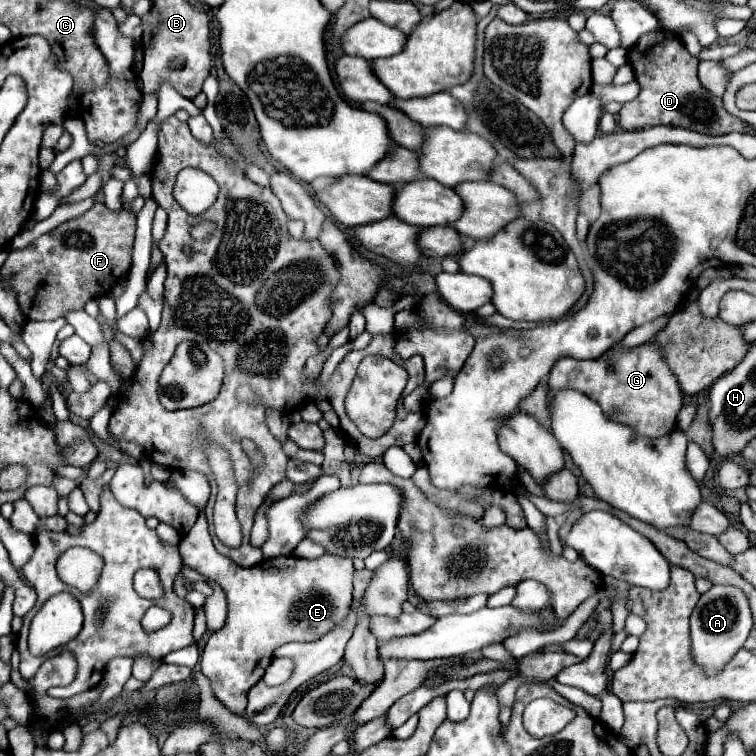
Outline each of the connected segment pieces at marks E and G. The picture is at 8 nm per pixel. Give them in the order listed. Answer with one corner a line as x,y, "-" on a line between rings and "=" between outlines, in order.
204,510
199,512
198,520
188,534
182,536
178,548
186,566
194,568
208,580
214,580
226,594
226,624
208,638
200,666
204,676
210,680
214,696
238,716
246,708
248,690
262,680
276,648
288,642
320,640
350,612
354,574
350,558
336,554
324,554
316,560
278,556
262,560
256,566
242,568
214,548
=
646,342
634,348
614,346
606,358
596,360
576,360
576,358
558,358
550,376
548,376
548,400
562,388
572,388
596,404
610,420
630,426
636,436
644,438
662,438
674,430
676,414
682,408
682,392
678,380
668,368
662,350
654,342

